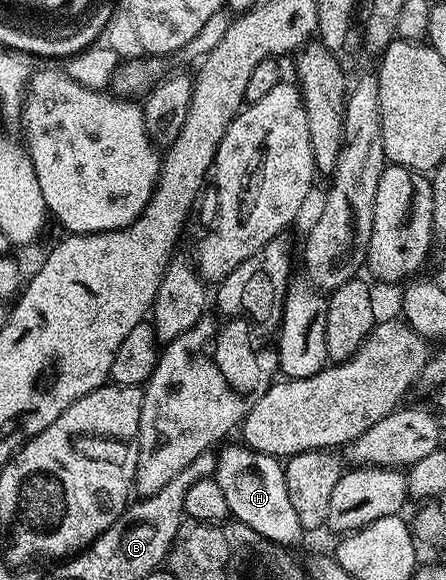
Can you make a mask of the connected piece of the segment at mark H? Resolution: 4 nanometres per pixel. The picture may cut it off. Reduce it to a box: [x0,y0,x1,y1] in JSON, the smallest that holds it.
[214,444,305,547]

